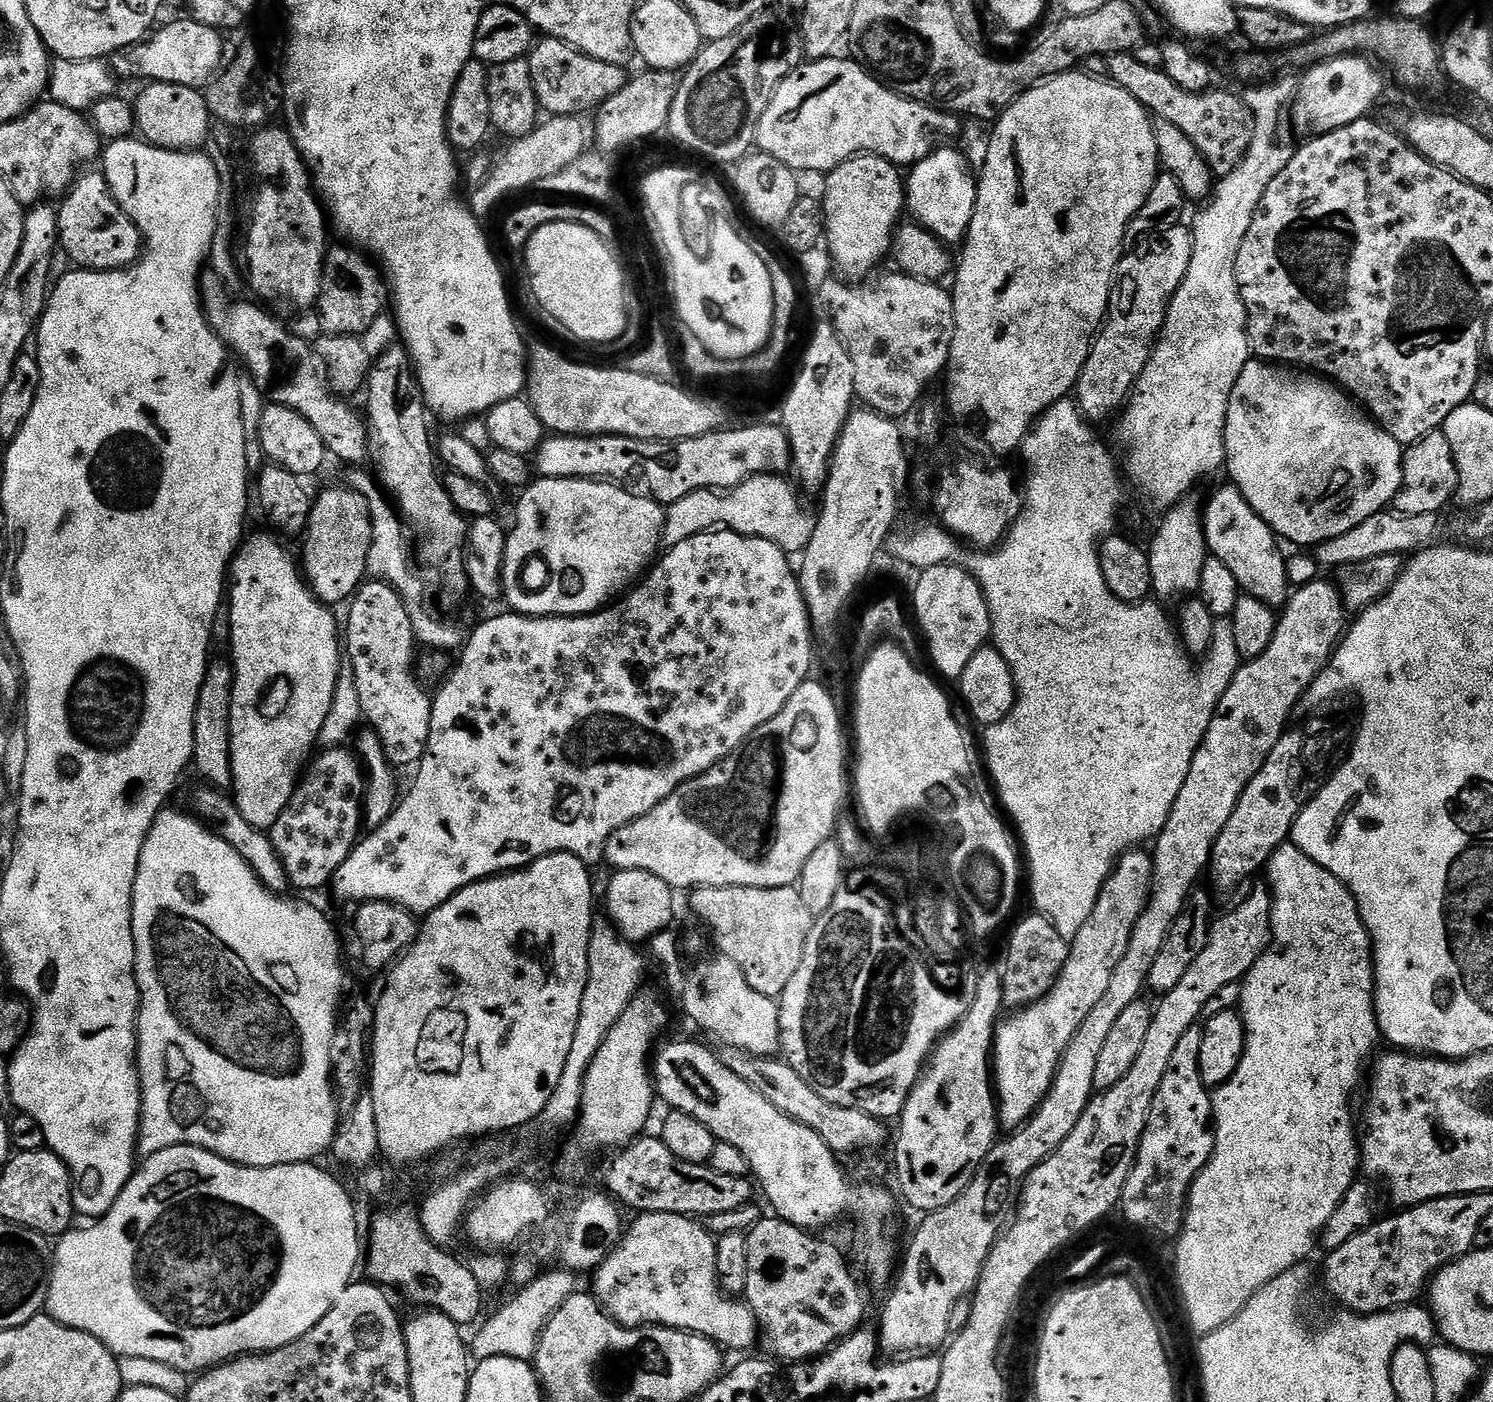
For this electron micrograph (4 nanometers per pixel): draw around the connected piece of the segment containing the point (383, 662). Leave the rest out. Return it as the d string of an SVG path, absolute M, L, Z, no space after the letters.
M374 579L360 585L347 608L346 660L354 670L358 699L362 701L362 717L367 723L368 720L372 723L369 724L371 731L376 733L378 742L382 742L382 750L393 769L401 770L400 768L408 767L411 769L419 765L428 749L433 697L424 693L425 685L418 679L418 645L414 630L410 626L410 614L406 614L402 598L398 598L398 594L389 584Z

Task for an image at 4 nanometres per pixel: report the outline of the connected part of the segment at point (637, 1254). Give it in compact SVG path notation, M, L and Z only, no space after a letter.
M645 1212L627 1225L620 1243L608 1253L591 1277L592 1288L608 1317L618 1321L623 1328L659 1326L677 1328L697 1336L706 1336L716 1341L721 1349L733 1348L744 1352L758 1344L756 1316L747 1303L740 1298L729 1298L720 1291L716 1281L717 1237L707 1231L699 1219L665 1212Z

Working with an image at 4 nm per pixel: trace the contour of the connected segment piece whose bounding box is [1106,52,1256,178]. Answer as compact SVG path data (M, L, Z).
M1113 52L1111 56L1107 57L1107 79L1122 90L1126 90L1126 94L1133 96L1142 107L1148 109L1153 117L1178 126L1178 130L1182 130L1182 134L1186 134L1186 138L1190 138L1190 142L1198 148L1198 154L1210 166L1213 177L1219 178L1230 174L1234 170L1234 166L1238 166L1238 162L1242 160L1246 150L1250 150L1250 142L1256 133L1252 111L1249 110L1246 101L1239 95L1235 96L1232 92L1182 90L1182 86L1178 86L1178 82L1174 82L1165 74L1163 67L1155 66L1156 68L1151 68L1146 61L1139 60L1138 57L1139 55L1131 52Z

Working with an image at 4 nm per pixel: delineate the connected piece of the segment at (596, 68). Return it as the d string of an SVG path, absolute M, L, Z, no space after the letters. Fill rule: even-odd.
M551 38L537 39L526 59L530 66L530 78L534 82L534 94L548 116L591 113L614 98L614 94L628 85L630 79L629 69L625 65L598 62L598 58L590 58L566 42Z

